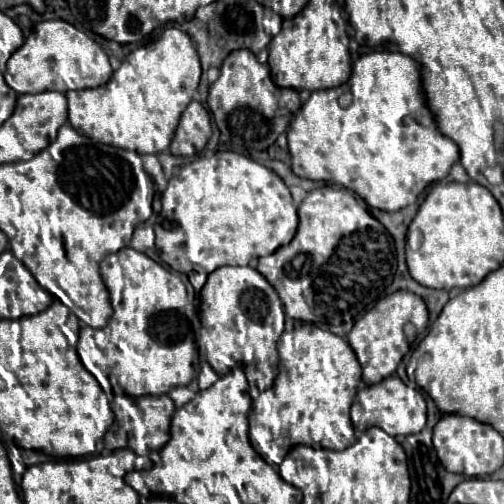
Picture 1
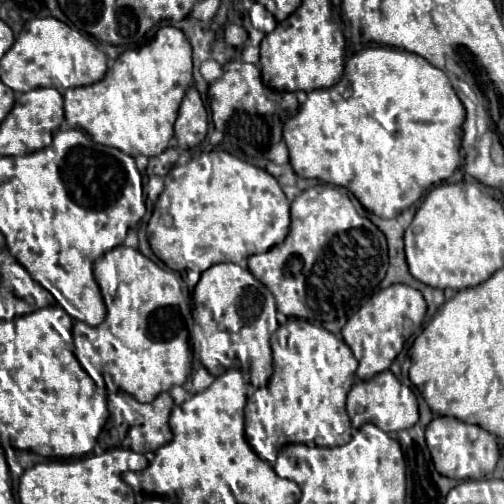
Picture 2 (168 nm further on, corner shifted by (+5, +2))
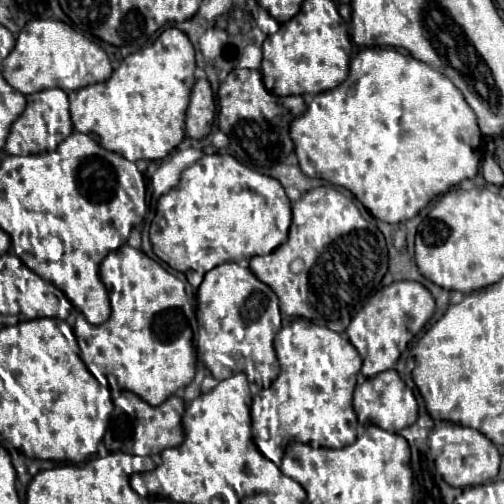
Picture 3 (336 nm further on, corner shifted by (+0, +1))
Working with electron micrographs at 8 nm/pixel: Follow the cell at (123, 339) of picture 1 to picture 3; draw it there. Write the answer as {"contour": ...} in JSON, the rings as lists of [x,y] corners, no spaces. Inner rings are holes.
{"contour":[[[128,244],[120,246],[100,264],[100,278],[110,294],[112,313],[108,322],[102,326],[92,326],[86,322],[82,314],[78,314],[74,324],[74,334],[78,340],[80,357],[96,380],[102,386],[108,386],[112,401],[119,398],[122,391],[130,390],[129,392],[138,394],[144,402],[158,406],[166,398],[170,398],[176,390],[188,386],[194,380],[197,358],[190,328],[194,334],[198,333],[199,328],[194,295],[186,292],[184,282],[175,274],[164,270],[158,262],[148,258],[142,250],[136,250]]]}

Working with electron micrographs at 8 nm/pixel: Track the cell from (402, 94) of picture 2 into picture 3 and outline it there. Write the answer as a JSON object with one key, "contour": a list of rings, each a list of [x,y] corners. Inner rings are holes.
{"contour":[[[390,47],[364,48],[364,50],[360,50],[350,62],[348,78],[338,88],[322,92],[322,94],[316,94],[314,100],[310,102],[308,110],[302,116],[298,116],[296,120],[292,120],[290,138],[294,142],[298,164],[300,164],[302,172],[306,176],[322,178],[322,180],[326,180],[326,182],[334,184],[334,186],[342,186],[342,188],[350,190],[372,212],[374,218],[378,218],[382,222],[388,222],[388,224],[398,224],[398,222],[414,218],[424,206],[428,206],[428,202],[432,198],[444,194],[450,186],[456,186],[466,178],[474,178],[476,172],[478,172],[478,164],[482,160],[482,154],[484,154],[482,136],[480,136],[480,130],[478,130],[478,124],[476,124],[476,114],[466,104],[462,92],[442,72],[438,72],[432,66],[412,58],[410,54],[402,54],[402,52]]]}

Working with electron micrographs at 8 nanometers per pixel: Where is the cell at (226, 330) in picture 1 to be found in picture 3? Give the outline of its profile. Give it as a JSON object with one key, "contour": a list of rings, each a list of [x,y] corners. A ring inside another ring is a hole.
{"contour":[[[226,262],[206,272],[196,300],[199,324],[196,351],[212,376],[224,380],[244,372],[250,382],[268,388],[278,376],[278,358],[272,342],[282,328],[278,296],[270,286],[260,282],[248,268],[242,268],[236,262]]]}

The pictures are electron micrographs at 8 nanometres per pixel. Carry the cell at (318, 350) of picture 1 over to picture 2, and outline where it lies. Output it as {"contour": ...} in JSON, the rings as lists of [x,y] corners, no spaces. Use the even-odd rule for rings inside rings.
{"contour":[[[289,317],[287,323],[285,323],[285,325],[279,325],[279,329],[271,335],[271,349],[273,349],[273,374],[267,386],[256,390],[253,396],[248,400],[244,410],[245,435],[255,453],[257,453],[261,459],[273,464],[277,459],[279,449],[281,449],[283,445],[291,443],[313,445],[313,443],[315,443],[315,446],[319,447],[339,447],[339,445],[349,443],[349,441],[351,441],[351,421],[349,421],[347,411],[345,411],[345,399],[347,399],[347,393],[349,393],[351,385],[356,382],[357,359],[353,357],[351,349],[345,345],[345,341],[343,341],[343,339],[337,339],[331,331],[327,331],[327,329],[323,329],[323,327],[317,327],[305,319]]]}

